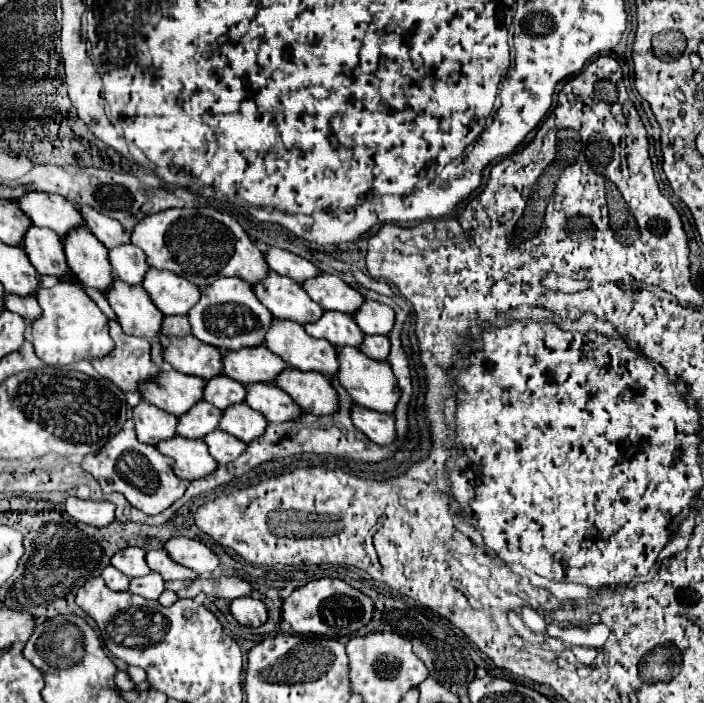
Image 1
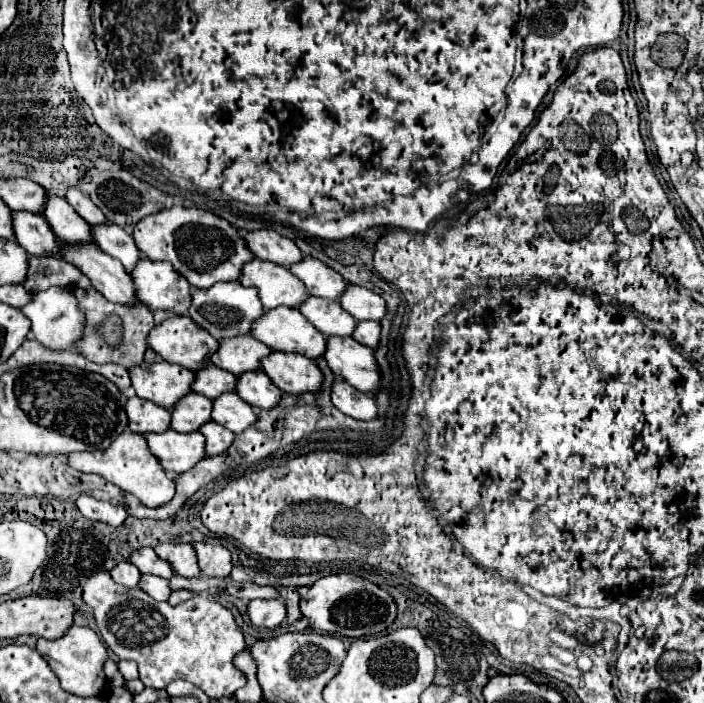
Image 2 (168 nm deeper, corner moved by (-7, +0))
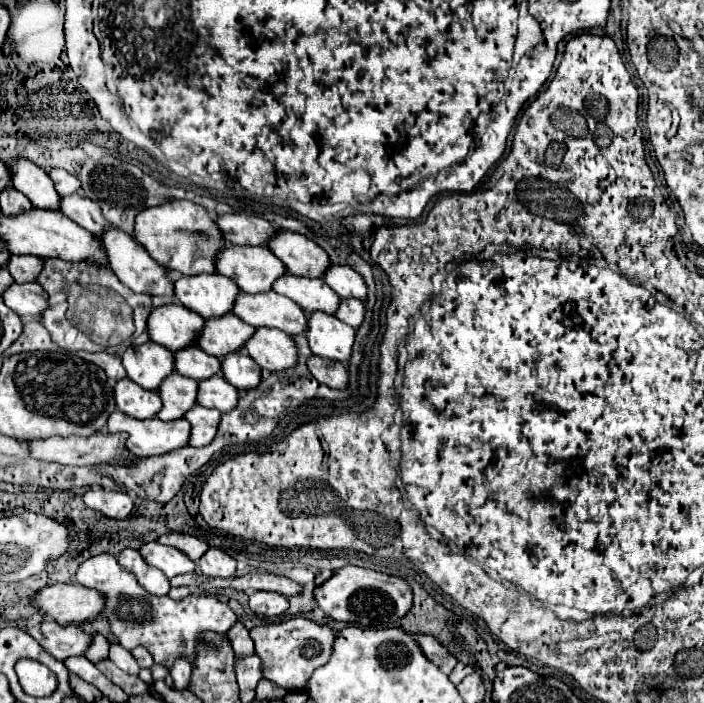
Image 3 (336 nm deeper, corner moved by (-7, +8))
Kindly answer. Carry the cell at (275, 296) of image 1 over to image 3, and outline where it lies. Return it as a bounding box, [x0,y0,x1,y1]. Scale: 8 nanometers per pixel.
[215,246,283,294]

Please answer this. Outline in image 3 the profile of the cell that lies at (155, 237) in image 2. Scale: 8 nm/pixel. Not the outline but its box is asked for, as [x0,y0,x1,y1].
[135,200,223,276]

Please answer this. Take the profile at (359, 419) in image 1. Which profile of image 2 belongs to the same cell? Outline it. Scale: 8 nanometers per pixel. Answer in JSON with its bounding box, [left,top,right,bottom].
[331,380,379,420]

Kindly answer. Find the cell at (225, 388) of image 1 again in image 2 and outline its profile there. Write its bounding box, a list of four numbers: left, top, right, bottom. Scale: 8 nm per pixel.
[193,364,239,400]

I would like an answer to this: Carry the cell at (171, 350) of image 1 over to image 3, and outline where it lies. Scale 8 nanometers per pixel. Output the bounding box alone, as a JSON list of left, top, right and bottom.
[147,304,203,352]

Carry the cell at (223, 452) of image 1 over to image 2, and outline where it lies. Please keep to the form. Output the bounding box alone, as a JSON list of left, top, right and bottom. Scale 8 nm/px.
[201,422,235,456]

